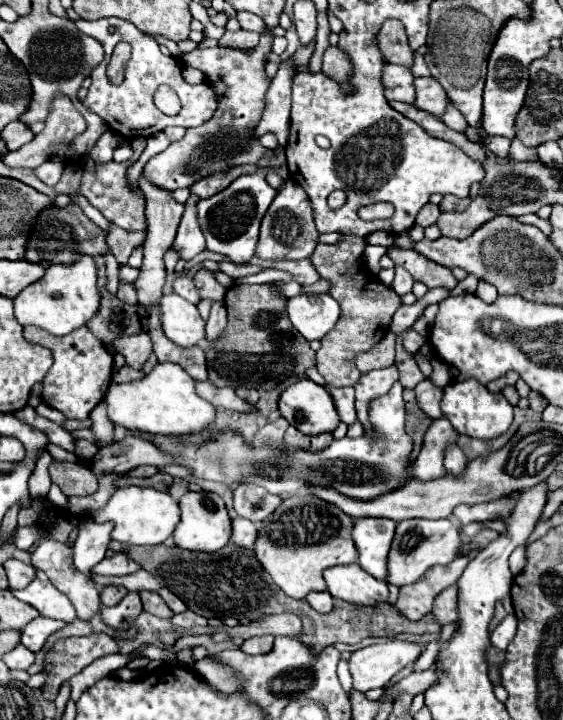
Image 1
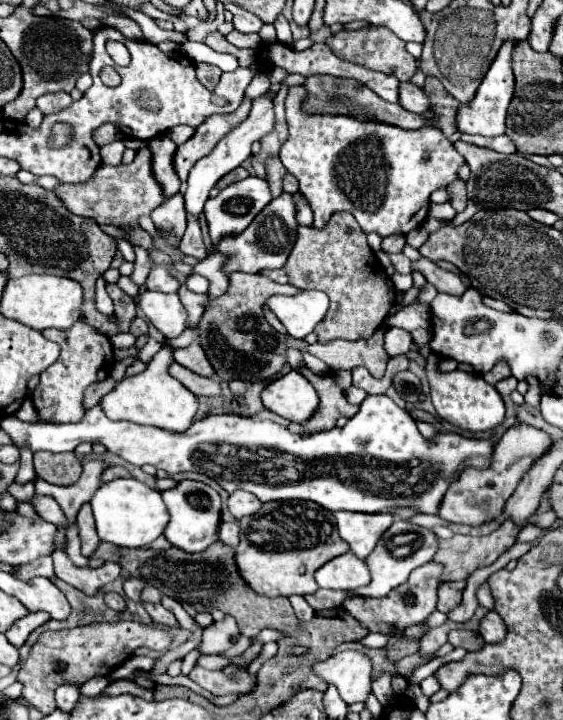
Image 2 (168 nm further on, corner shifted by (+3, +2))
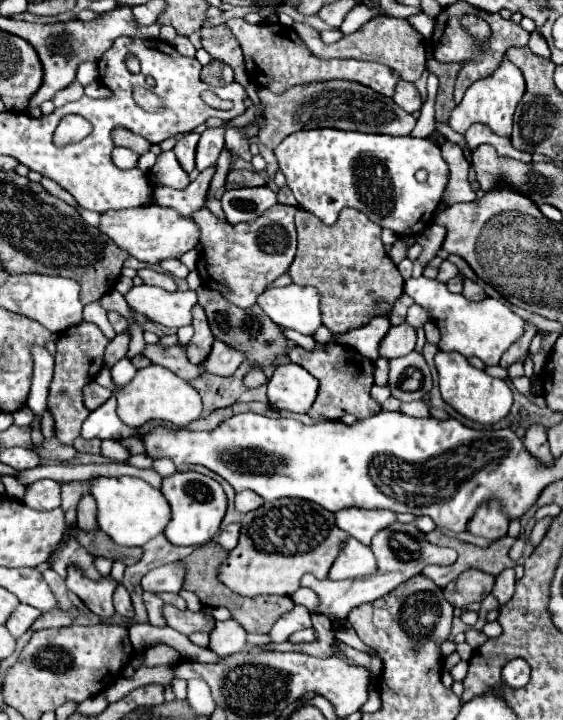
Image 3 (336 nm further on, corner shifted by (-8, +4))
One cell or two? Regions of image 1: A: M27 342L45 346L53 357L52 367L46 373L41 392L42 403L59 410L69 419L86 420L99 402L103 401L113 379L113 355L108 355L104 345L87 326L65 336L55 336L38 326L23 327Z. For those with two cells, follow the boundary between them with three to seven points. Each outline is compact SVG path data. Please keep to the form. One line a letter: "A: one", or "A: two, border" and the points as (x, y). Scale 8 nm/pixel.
A: one

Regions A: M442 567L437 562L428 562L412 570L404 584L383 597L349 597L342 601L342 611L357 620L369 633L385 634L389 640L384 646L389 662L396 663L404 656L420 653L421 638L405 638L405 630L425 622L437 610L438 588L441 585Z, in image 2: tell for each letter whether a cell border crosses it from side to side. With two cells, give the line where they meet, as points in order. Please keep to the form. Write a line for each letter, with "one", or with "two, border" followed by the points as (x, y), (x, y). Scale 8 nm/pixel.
A: one

